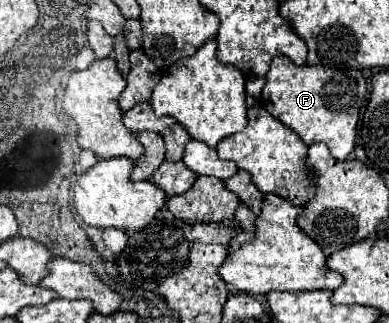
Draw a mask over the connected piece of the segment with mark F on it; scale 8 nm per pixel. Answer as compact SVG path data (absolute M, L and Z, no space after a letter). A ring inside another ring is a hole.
M275 57L271 61L271 69L265 75L267 83L263 87L263 105L267 105L267 111L279 119L281 123L285 123L287 127L291 127L307 145L313 143L327 143L331 155L339 161L345 161L353 149L355 149L355 139L357 139L357 123L359 123L359 109L361 105L369 99L369 91L367 91L367 79L363 75L363 71L359 69L331 69L331 67L323 67L323 65L295 65L291 59L287 57Z

